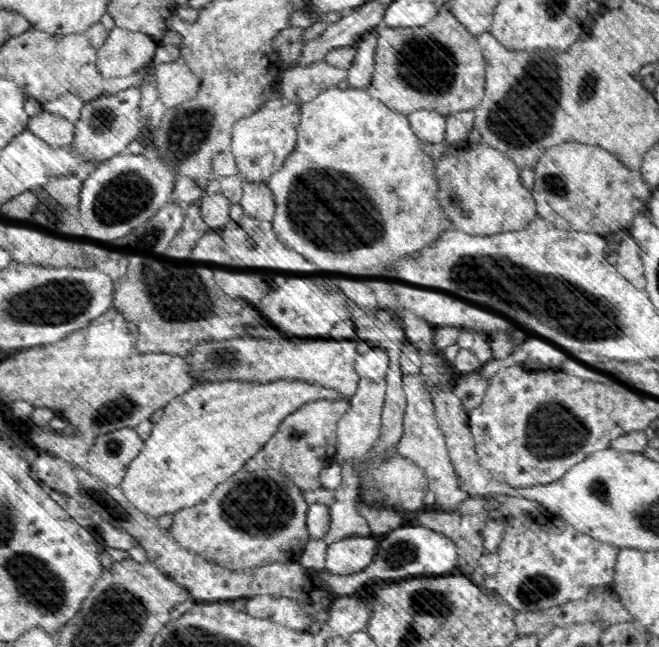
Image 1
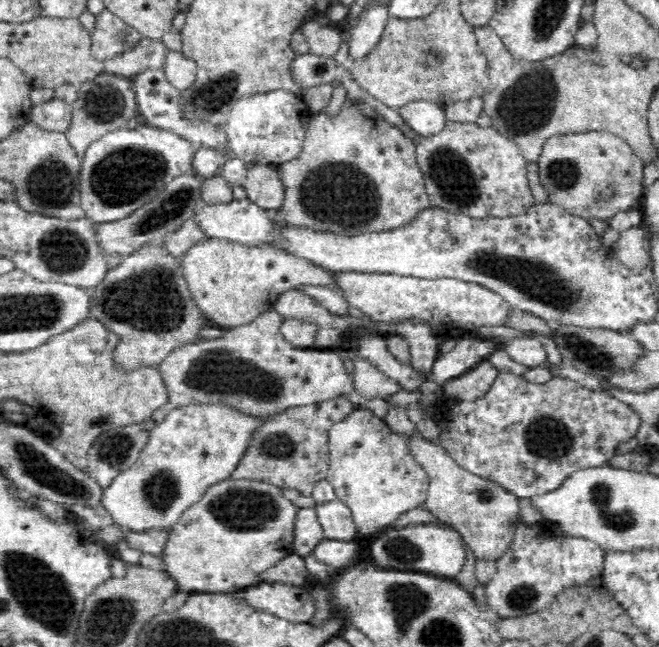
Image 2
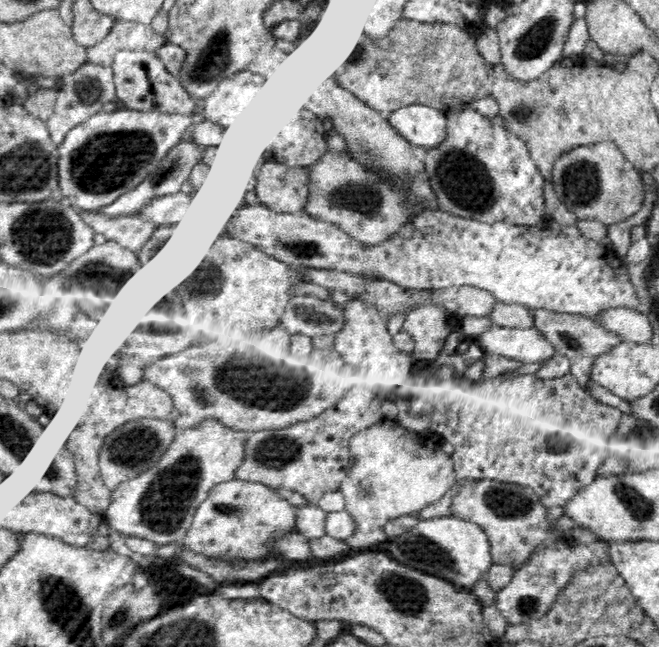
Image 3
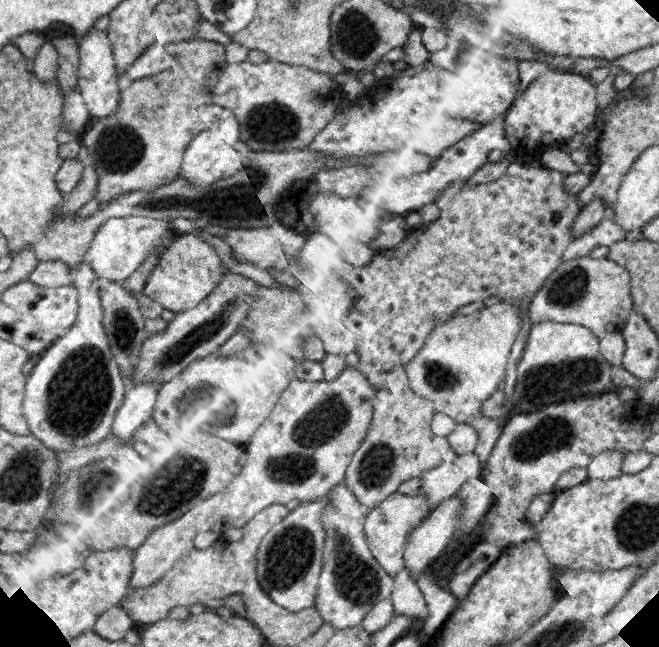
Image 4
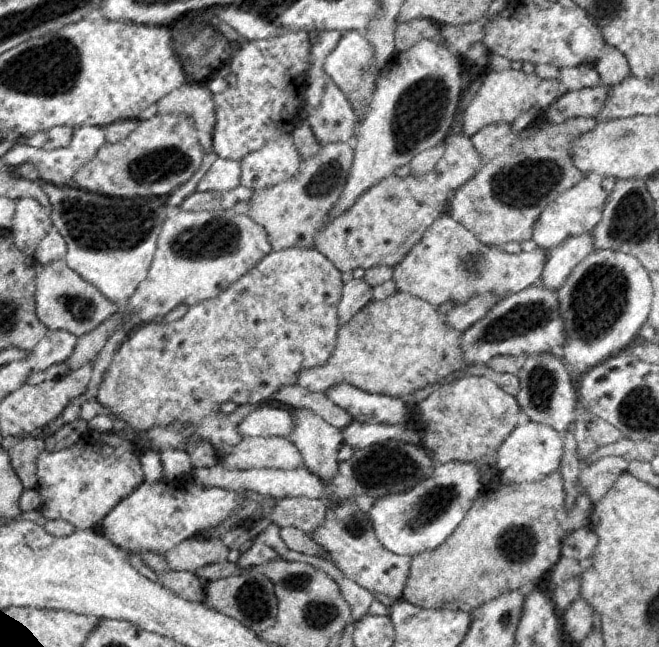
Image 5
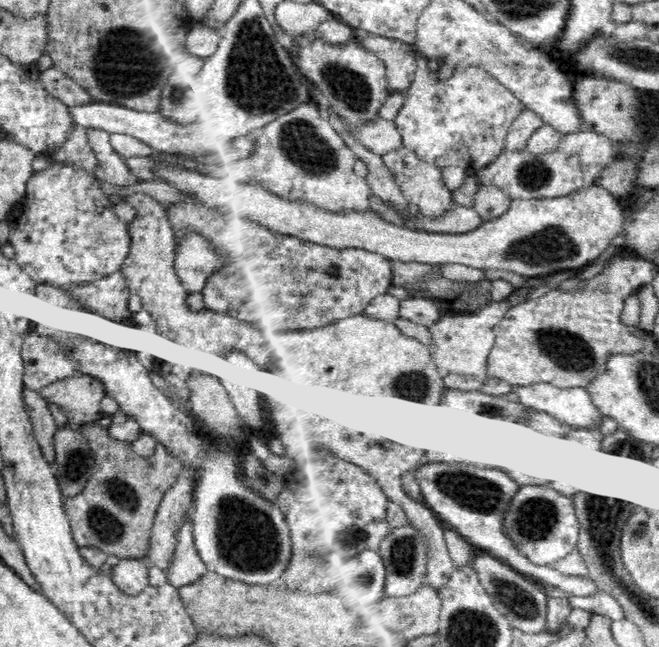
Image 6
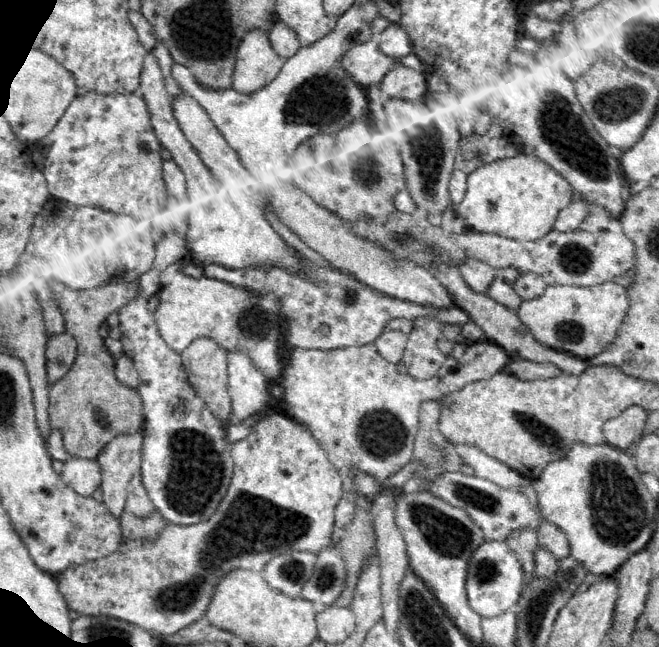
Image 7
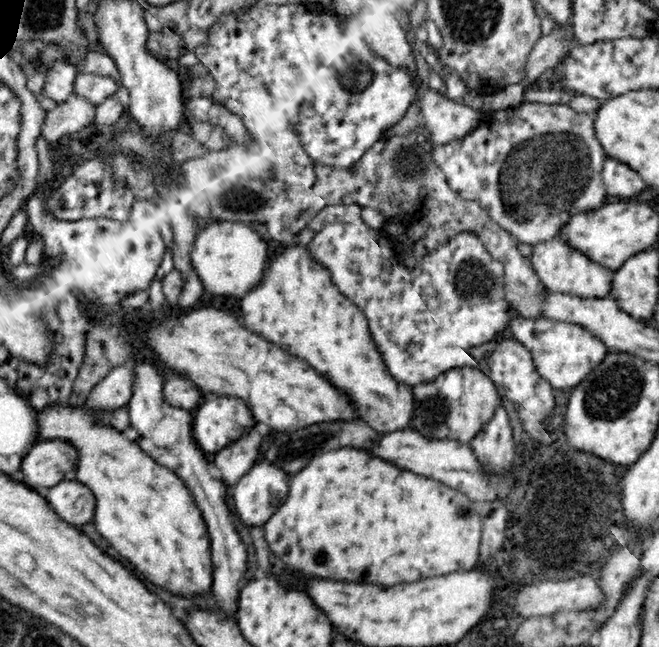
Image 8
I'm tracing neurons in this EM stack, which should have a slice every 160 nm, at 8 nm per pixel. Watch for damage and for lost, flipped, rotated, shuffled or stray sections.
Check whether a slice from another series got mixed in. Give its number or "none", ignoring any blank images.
8

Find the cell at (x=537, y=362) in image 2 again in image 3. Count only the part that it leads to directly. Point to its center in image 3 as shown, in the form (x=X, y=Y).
(x=529, y=346)

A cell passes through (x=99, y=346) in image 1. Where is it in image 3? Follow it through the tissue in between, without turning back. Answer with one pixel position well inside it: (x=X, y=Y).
(x=50, y=367)

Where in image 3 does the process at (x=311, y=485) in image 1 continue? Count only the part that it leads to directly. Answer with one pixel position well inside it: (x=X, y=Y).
(x=312, y=457)

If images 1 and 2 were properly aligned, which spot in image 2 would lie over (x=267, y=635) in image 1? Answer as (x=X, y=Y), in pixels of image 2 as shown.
(x=266, y=639)

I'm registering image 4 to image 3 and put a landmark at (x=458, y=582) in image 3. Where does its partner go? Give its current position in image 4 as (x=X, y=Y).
(x=593, y=383)

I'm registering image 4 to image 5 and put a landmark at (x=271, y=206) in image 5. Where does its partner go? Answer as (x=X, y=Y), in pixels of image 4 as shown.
(x=416, y=435)

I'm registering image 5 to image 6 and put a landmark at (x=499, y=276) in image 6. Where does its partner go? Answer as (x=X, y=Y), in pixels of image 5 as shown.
(x=416, y=173)

